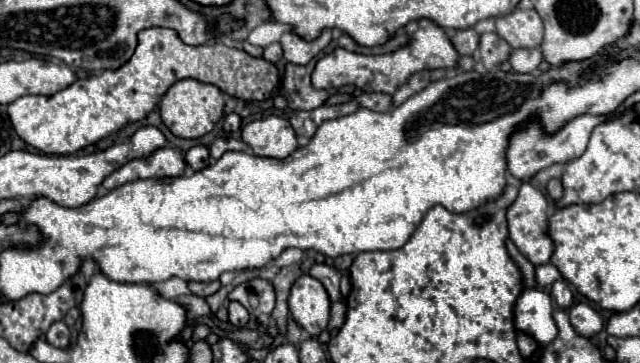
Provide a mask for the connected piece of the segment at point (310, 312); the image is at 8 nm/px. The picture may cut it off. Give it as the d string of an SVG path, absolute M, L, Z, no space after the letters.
M301 275L291 289L289 311L311 337L317 337L329 323L329 297L321 281Z

